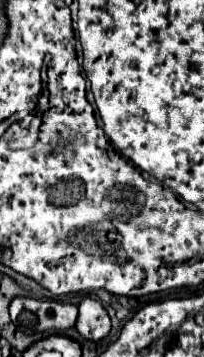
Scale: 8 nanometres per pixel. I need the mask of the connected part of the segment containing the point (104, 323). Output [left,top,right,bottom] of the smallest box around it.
[75,297,111,341]

